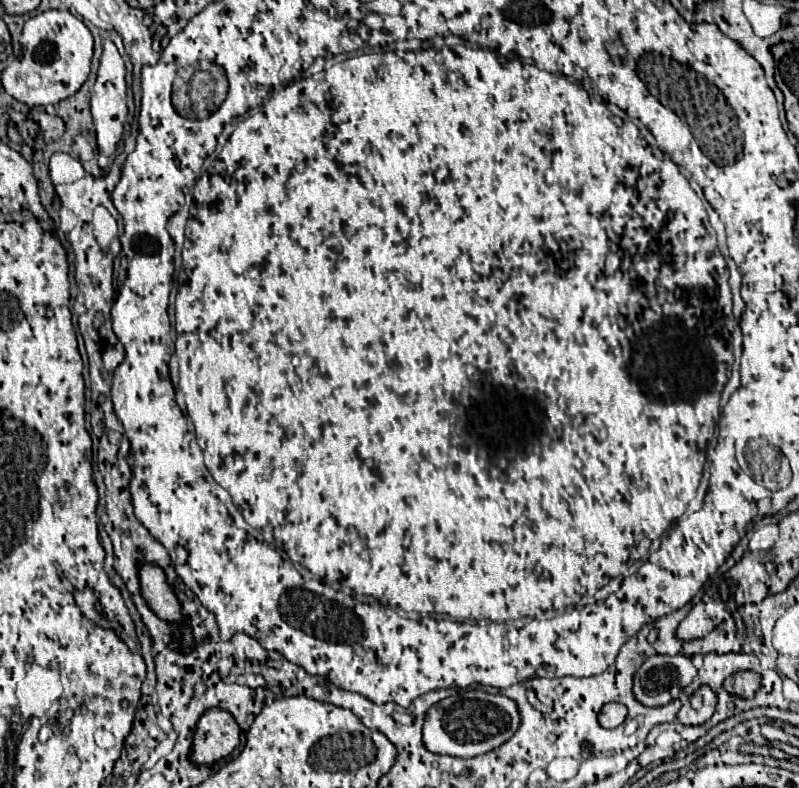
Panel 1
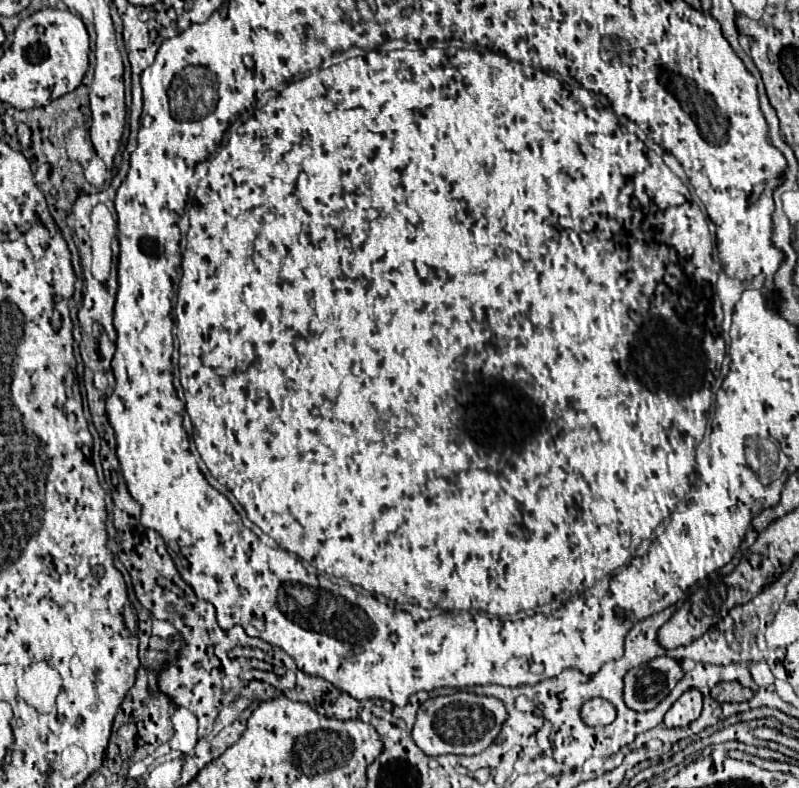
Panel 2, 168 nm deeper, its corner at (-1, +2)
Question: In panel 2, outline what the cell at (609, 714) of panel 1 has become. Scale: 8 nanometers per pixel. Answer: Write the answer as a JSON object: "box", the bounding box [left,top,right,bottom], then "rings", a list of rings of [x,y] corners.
{"box":[580,698,616,726],"rings":[[[590,698],[584,702],[584,706],[580,708],[580,718],[588,724],[588,726],[606,726],[612,724],[616,718],[616,710],[614,706],[604,700],[604,698]]]}

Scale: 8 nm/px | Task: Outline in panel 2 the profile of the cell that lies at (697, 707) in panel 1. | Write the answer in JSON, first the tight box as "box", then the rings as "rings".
{"box":[664,690,702,728],"rings":[[[688,690],[666,712],[664,726],[666,728],[688,726],[690,722],[694,722],[700,716],[700,712],[702,712],[702,694],[698,690]]]}

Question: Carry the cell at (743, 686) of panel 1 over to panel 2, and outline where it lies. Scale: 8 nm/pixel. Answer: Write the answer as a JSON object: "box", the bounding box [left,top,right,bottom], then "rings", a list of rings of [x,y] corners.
{"box":[710,682,754,702],"rings":[[[720,682],[710,690],[710,696],[716,702],[748,702],[754,694],[740,682]]]}

